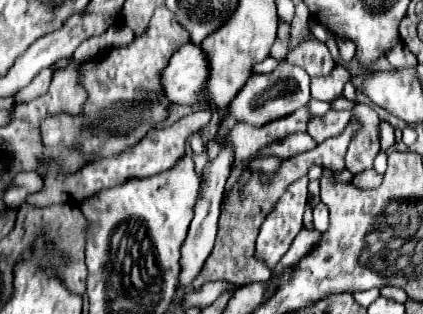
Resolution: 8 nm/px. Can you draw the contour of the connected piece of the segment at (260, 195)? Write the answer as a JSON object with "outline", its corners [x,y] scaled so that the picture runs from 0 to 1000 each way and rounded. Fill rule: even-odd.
{"outline":[[[846,376],[827,382],[827,395],[818,401],[818,414],[809,427],[766,446],[761,459],[752,459],[733,484],[719,484],[719,490],[704,490],[704,497],[676,510],[676,522],[657,541],[657,554],[643,567],[643,580],[634,580],[615,554],[591,561],[591,548],[577,541],[563,561],[553,599],[544,605],[539,637],[525,650],[525,682],[520,682],[520,707],[515,707],[515,752],[511,752],[506,796],[492,815],[478,866],[454,898],[454,911],[468,917],[468,911],[478,911],[482,898],[496,898],[496,892],[544,892],[548,904],[563,904],[563,911],[577,911],[577,904],[591,904],[591,898],[638,892],[643,866],[624,841],[610,841],[610,828],[600,828],[600,777],[605,777],[605,752],[615,739],[624,694],[648,669],[652,643],[681,605],[681,592],[690,580],[700,580],[704,567],[728,554],[728,535],[738,522],[747,522],[747,529],[771,522],[790,548],[809,548],[818,535],[813,529],[813,490],[823,478],[823,459],[837,439],[837,427],[846,427],[851,408],[856,408],[856,395],[851,395]]]}

